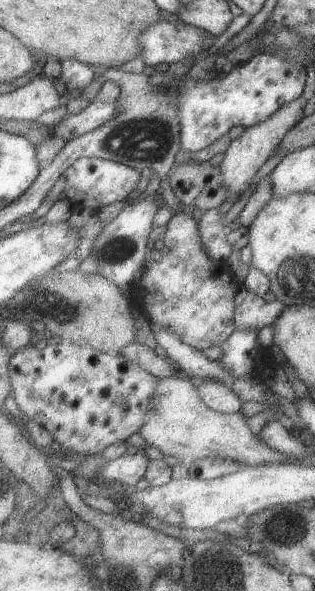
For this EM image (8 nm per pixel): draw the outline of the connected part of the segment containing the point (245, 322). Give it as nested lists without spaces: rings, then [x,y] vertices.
[[[244,285],[240,286],[234,297],[235,330],[257,329],[259,331],[262,327],[271,326],[285,306],[276,299],[265,302],[263,298],[247,291]]]

